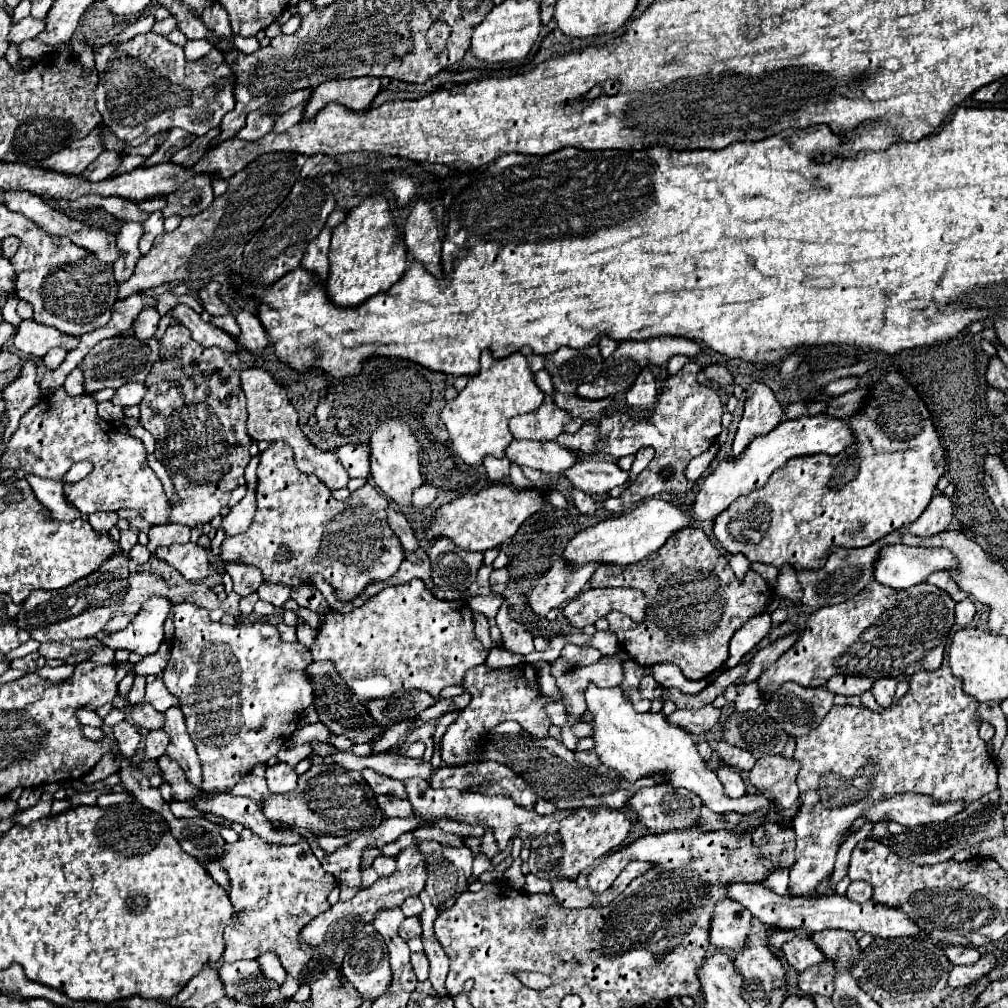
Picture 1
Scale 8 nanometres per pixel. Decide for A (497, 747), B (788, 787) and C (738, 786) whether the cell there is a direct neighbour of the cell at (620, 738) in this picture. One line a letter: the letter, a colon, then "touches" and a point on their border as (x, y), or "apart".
A: touches (642, 776)
B: touches (766, 797)
C: touches (723, 787)

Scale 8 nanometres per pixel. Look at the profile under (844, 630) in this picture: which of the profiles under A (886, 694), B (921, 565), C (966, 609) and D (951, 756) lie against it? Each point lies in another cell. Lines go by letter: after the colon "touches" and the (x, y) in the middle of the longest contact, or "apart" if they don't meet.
A: touches (884, 677)
B: touches (898, 588)
C: touches (954, 612)
D: touches (931, 671)

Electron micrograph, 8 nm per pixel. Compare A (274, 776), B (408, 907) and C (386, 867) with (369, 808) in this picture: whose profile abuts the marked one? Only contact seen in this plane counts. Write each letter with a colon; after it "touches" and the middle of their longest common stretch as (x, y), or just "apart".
A: touches (289, 791)
B: apart
C: apart

